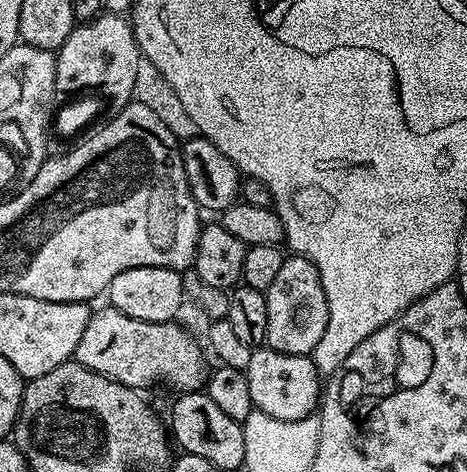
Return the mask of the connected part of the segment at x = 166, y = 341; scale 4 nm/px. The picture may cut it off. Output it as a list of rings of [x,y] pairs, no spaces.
[[[111,308],[96,310],[86,324],[86,332],[82,332],[82,340],[78,340],[74,358],[87,368],[106,376],[115,382],[121,382],[132,389],[143,391],[144,386],[152,386],[155,382],[165,382],[175,392],[196,392],[205,385],[206,369],[204,370],[204,354],[196,343],[197,335],[179,322],[147,322],[134,320],[122,312]]]

